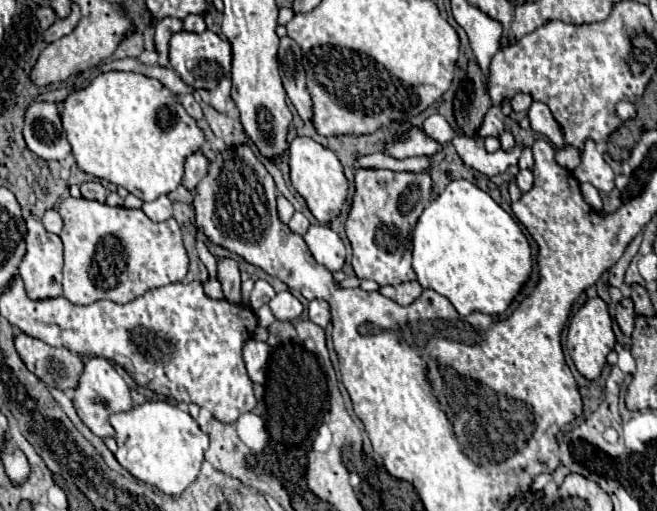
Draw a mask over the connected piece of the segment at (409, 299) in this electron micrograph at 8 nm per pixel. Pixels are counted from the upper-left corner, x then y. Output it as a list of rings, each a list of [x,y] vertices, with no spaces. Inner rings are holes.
[[[409,281],[409,283],[401,283],[401,285],[387,285],[387,287],[379,287],[379,293],[393,299],[399,305],[411,305],[419,295],[421,295],[421,285],[417,281]]]

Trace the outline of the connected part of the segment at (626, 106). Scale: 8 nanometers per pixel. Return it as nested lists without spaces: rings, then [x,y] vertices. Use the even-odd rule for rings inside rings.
[[[619,102],[616,105],[616,111],[623,122],[636,116],[636,106],[631,102]]]

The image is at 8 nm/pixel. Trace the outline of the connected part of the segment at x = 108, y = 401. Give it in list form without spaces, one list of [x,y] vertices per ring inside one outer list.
[[[83,357],[83,373],[79,379],[79,387],[73,391],[73,403],[75,409],[81,417],[81,421],[101,439],[105,437],[115,437],[113,427],[109,425],[109,417],[113,413],[125,413],[133,407],[131,395],[129,395],[129,387],[123,381],[123,377],[113,369],[113,365],[107,359],[101,357]]]

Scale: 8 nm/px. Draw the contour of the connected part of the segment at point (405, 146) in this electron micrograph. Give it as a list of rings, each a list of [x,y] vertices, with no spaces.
[[[411,129],[409,135],[403,141],[393,141],[387,145],[387,155],[393,155],[397,159],[405,157],[421,157],[421,155],[431,155],[439,149],[439,143],[433,141],[429,135],[425,135],[419,129]]]

